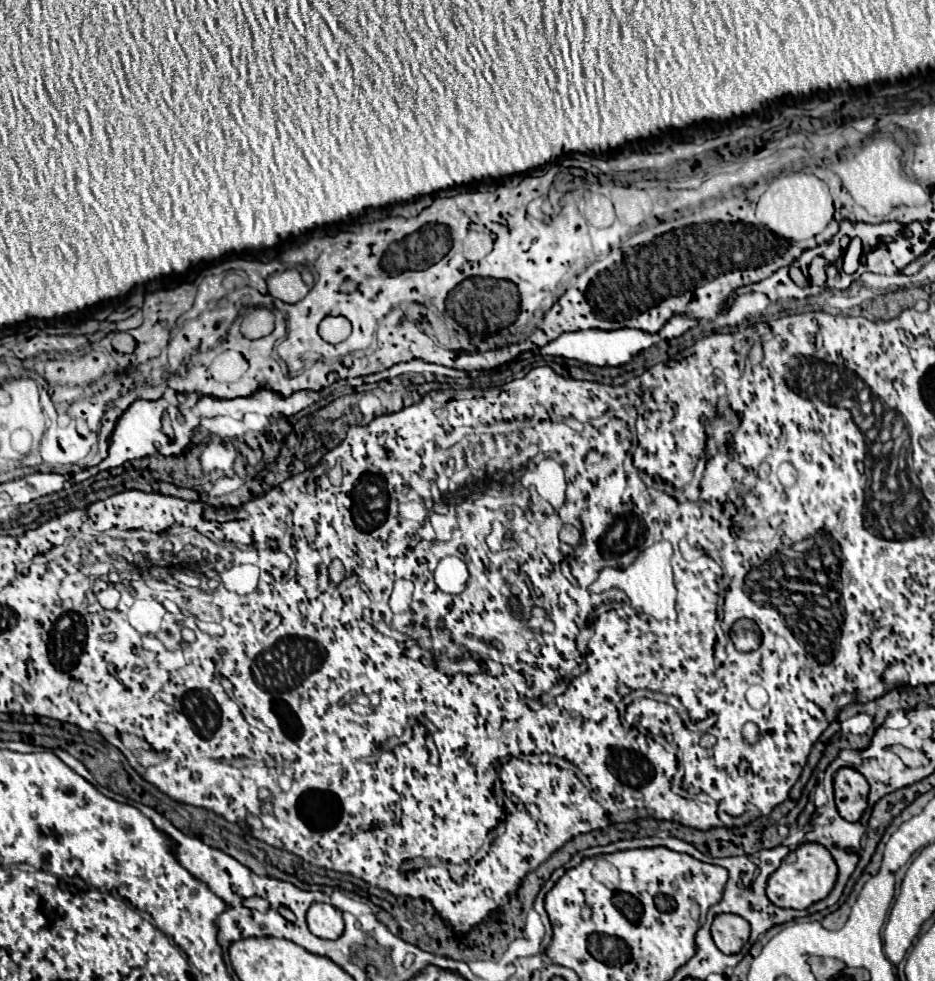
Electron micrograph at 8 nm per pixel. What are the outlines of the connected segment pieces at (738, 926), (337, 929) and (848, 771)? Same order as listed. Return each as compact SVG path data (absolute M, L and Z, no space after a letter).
M718 914L712 922L712 938L720 952L736 954L748 942L750 924L738 914Z
M314 902L306 912L306 920L310 932L318 938L336 940L344 932L342 914L334 906L324 902Z
M840 768L834 774L834 796L840 816L856 822L868 806L868 782L856 768Z

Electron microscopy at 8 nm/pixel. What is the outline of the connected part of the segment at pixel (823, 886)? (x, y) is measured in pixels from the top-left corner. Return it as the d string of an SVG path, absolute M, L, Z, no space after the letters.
M806 842L806 844L800 844L796 850L792 850L780 862L778 870L770 874L766 894L768 894L770 902L780 908L806 910L808 906L812 906L814 902L818 902L830 894L830 890L834 888L836 876L838 876L838 868L836 868L832 854L822 844Z

